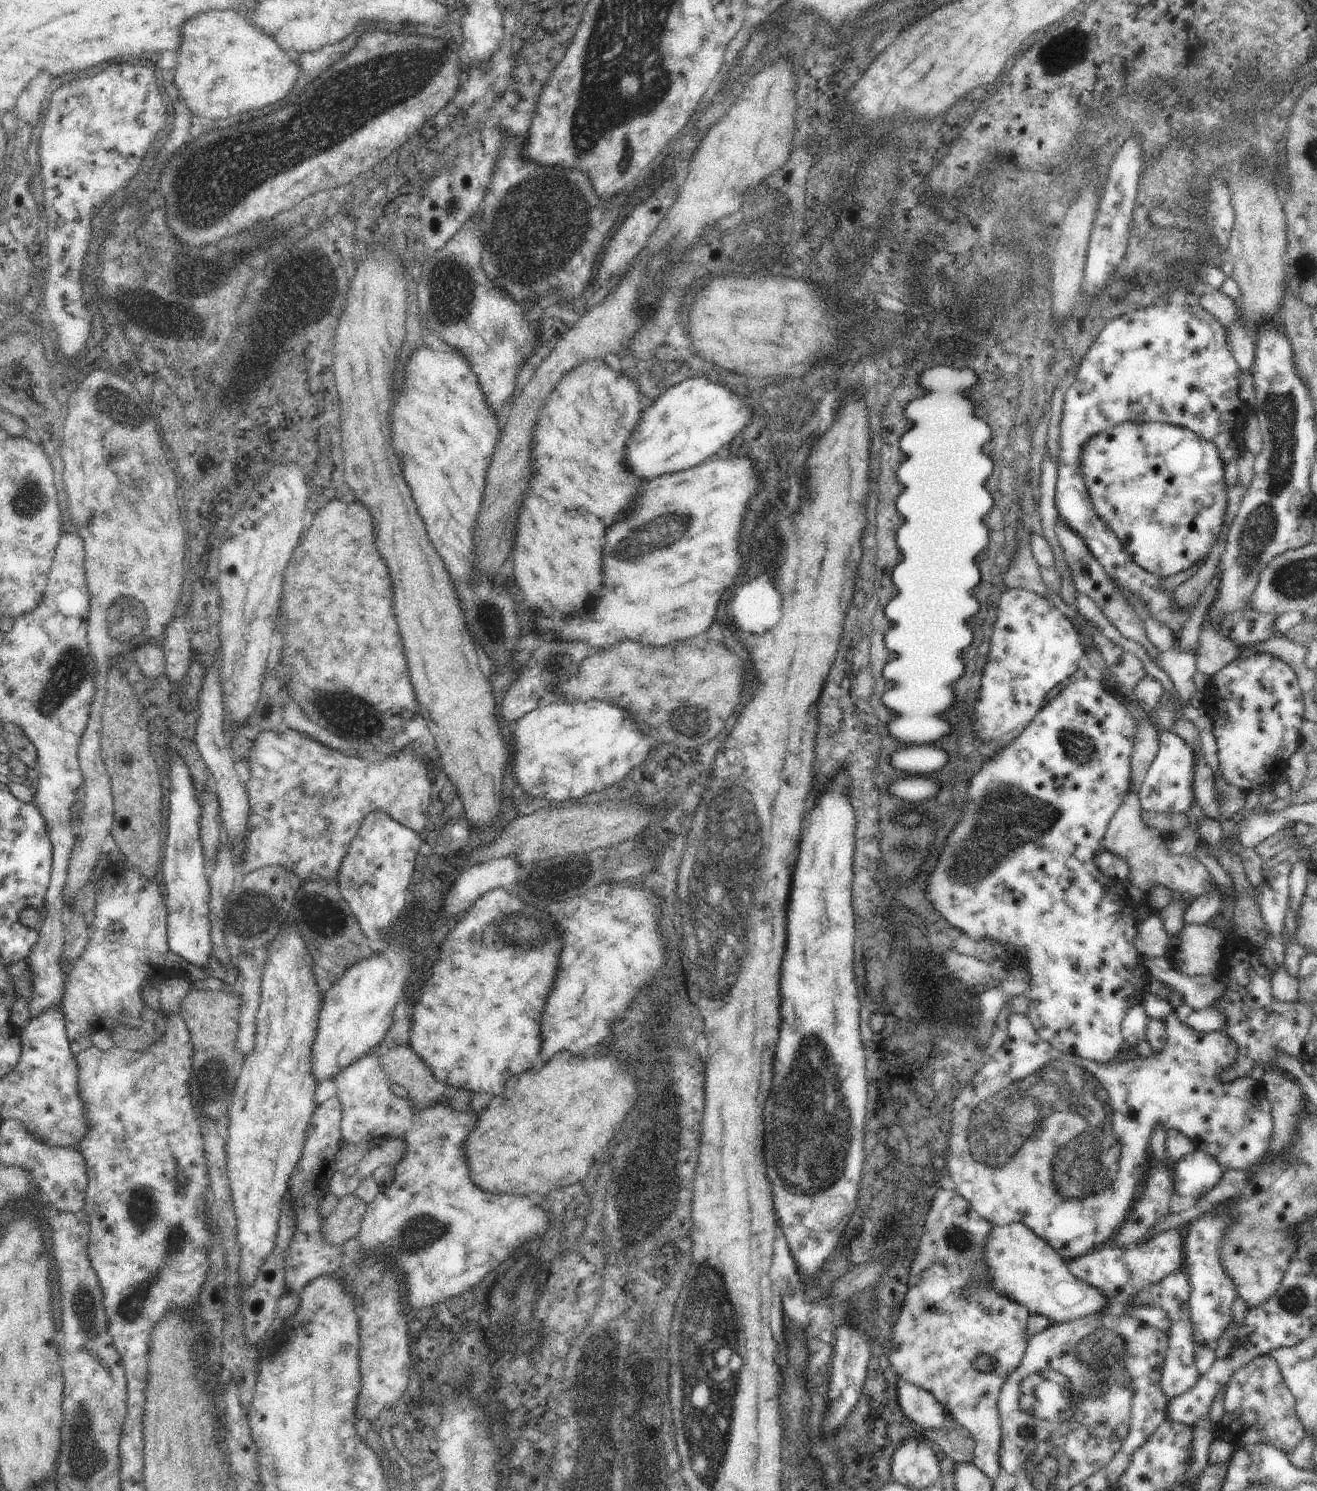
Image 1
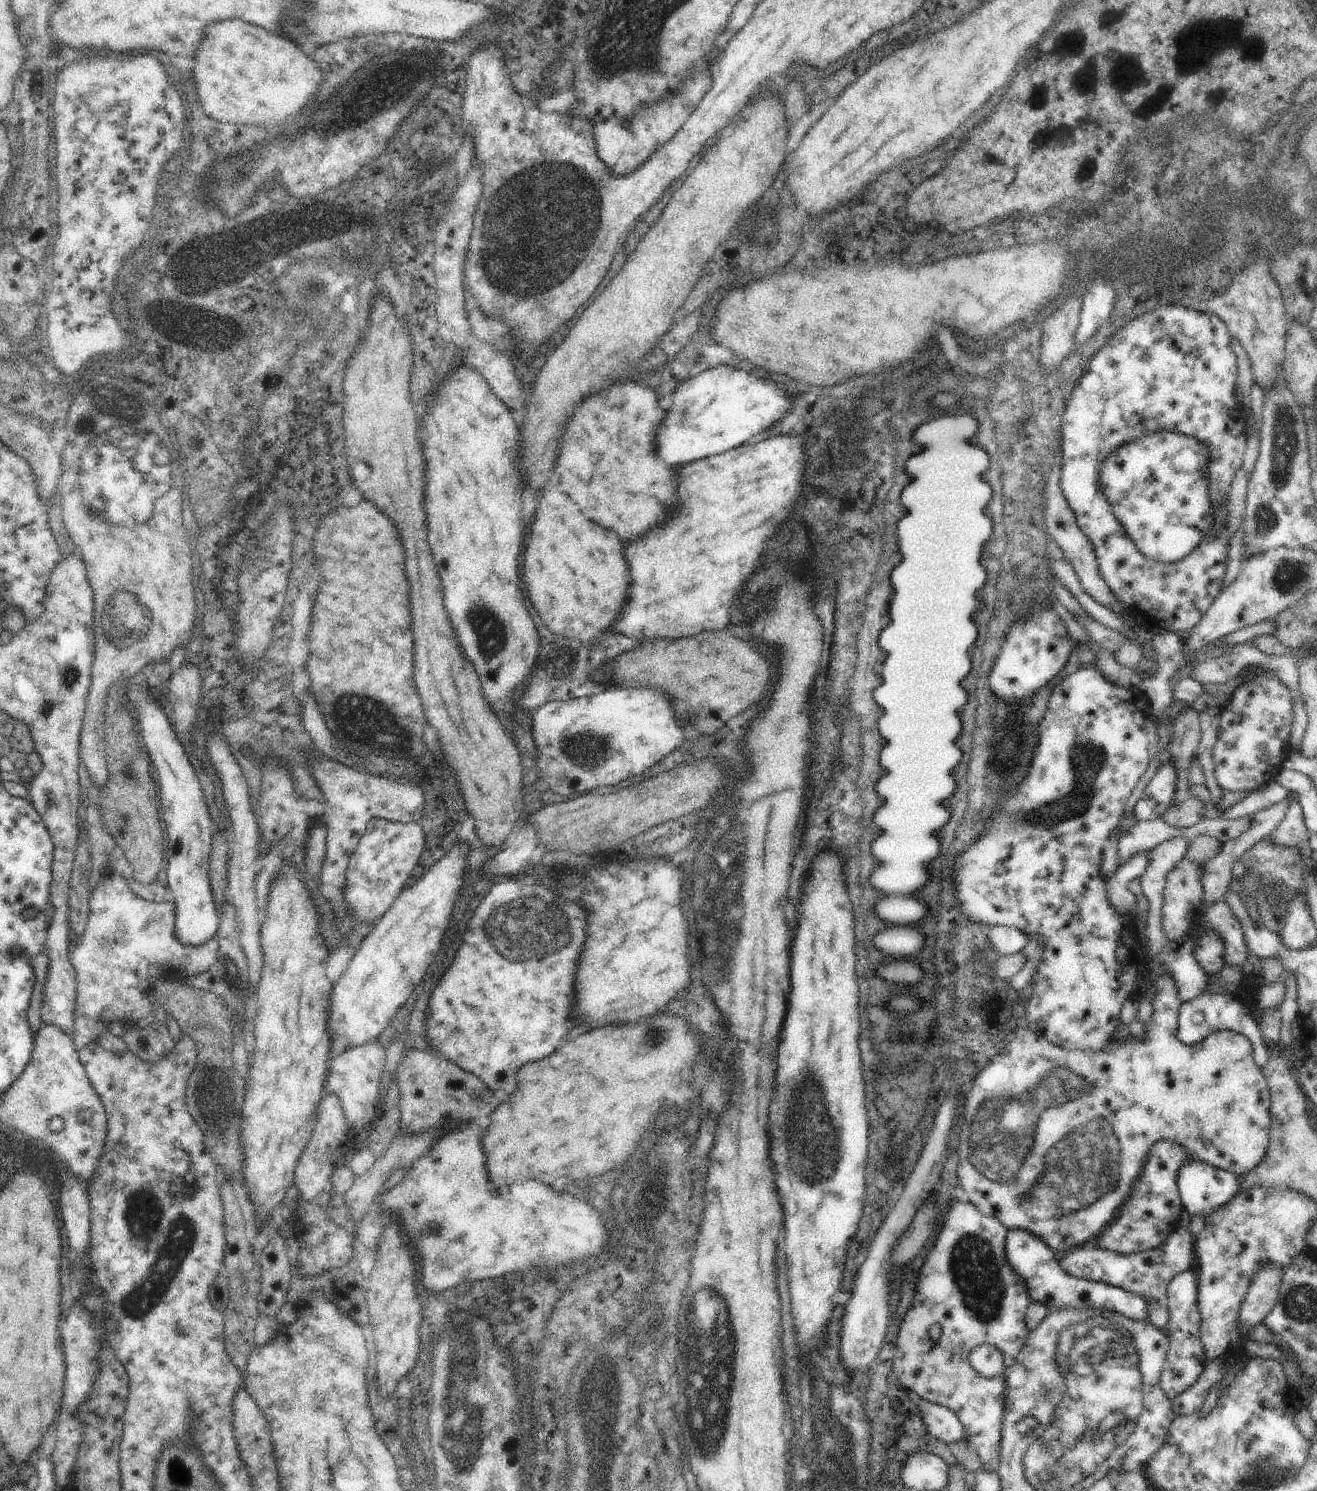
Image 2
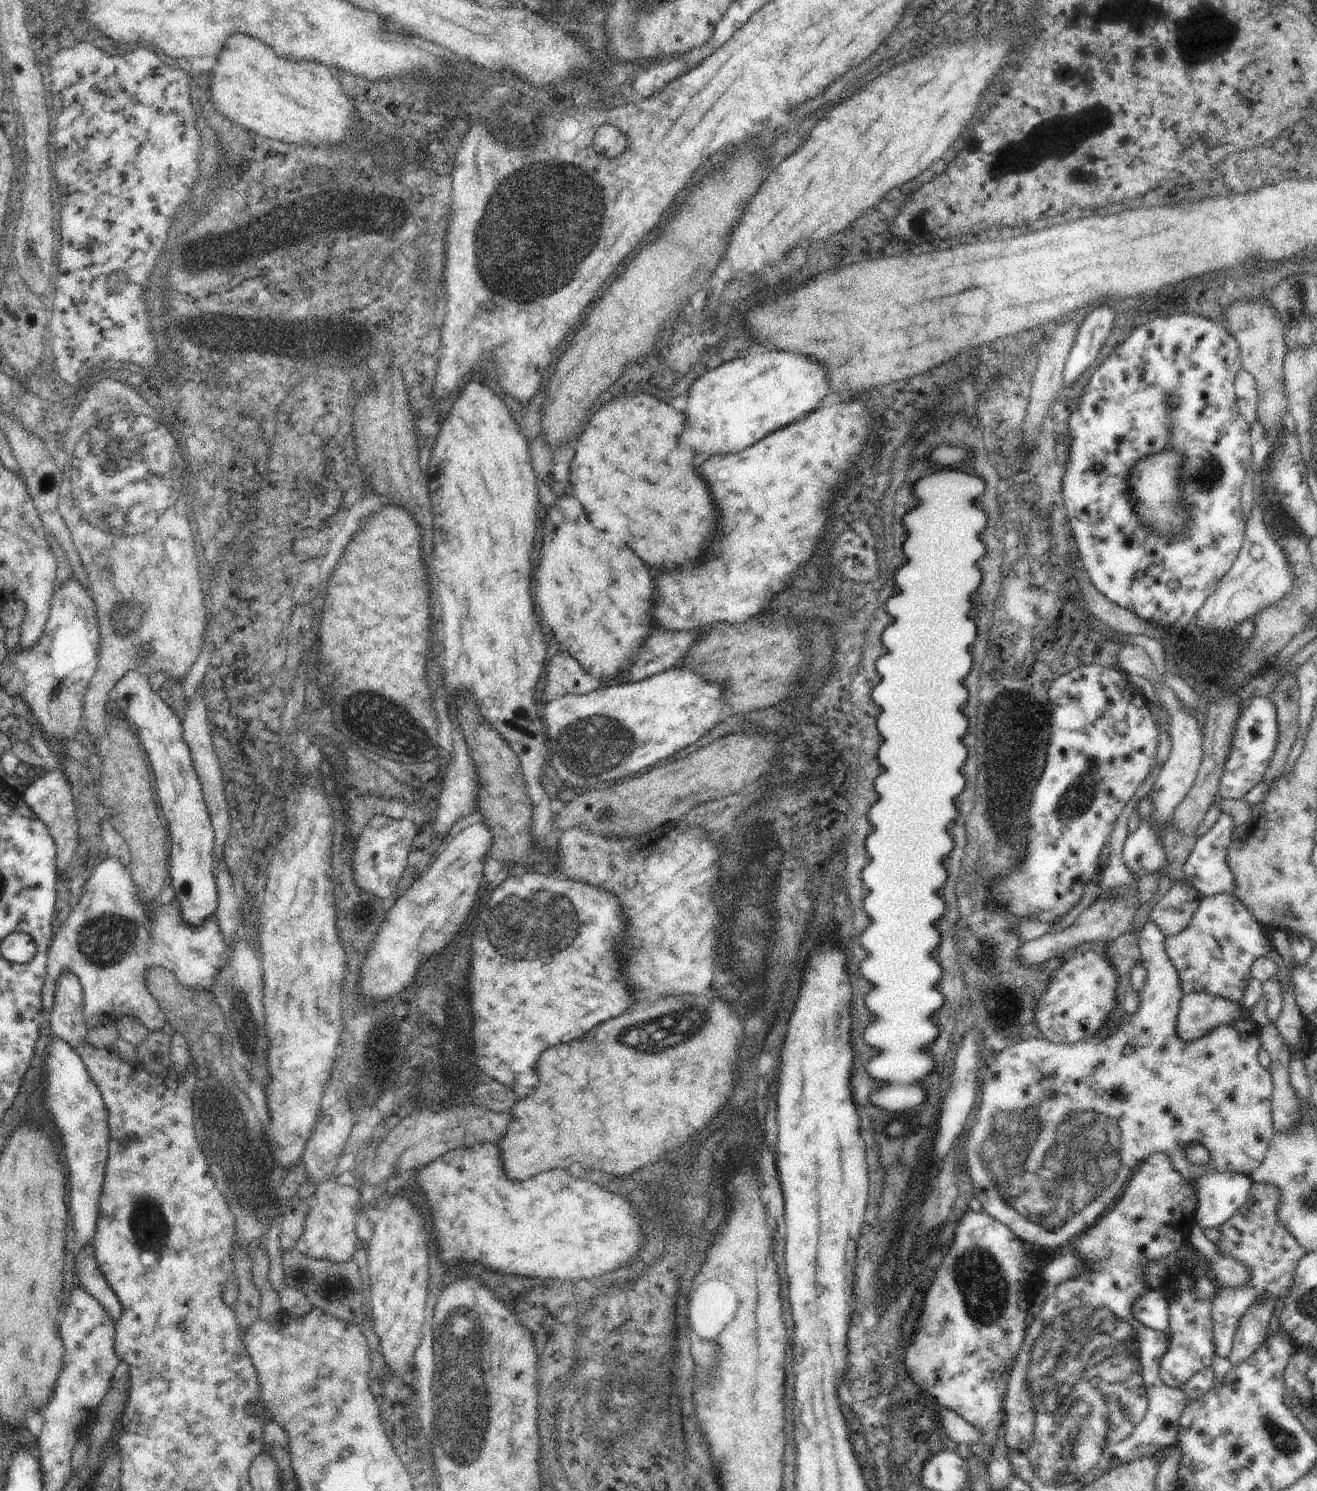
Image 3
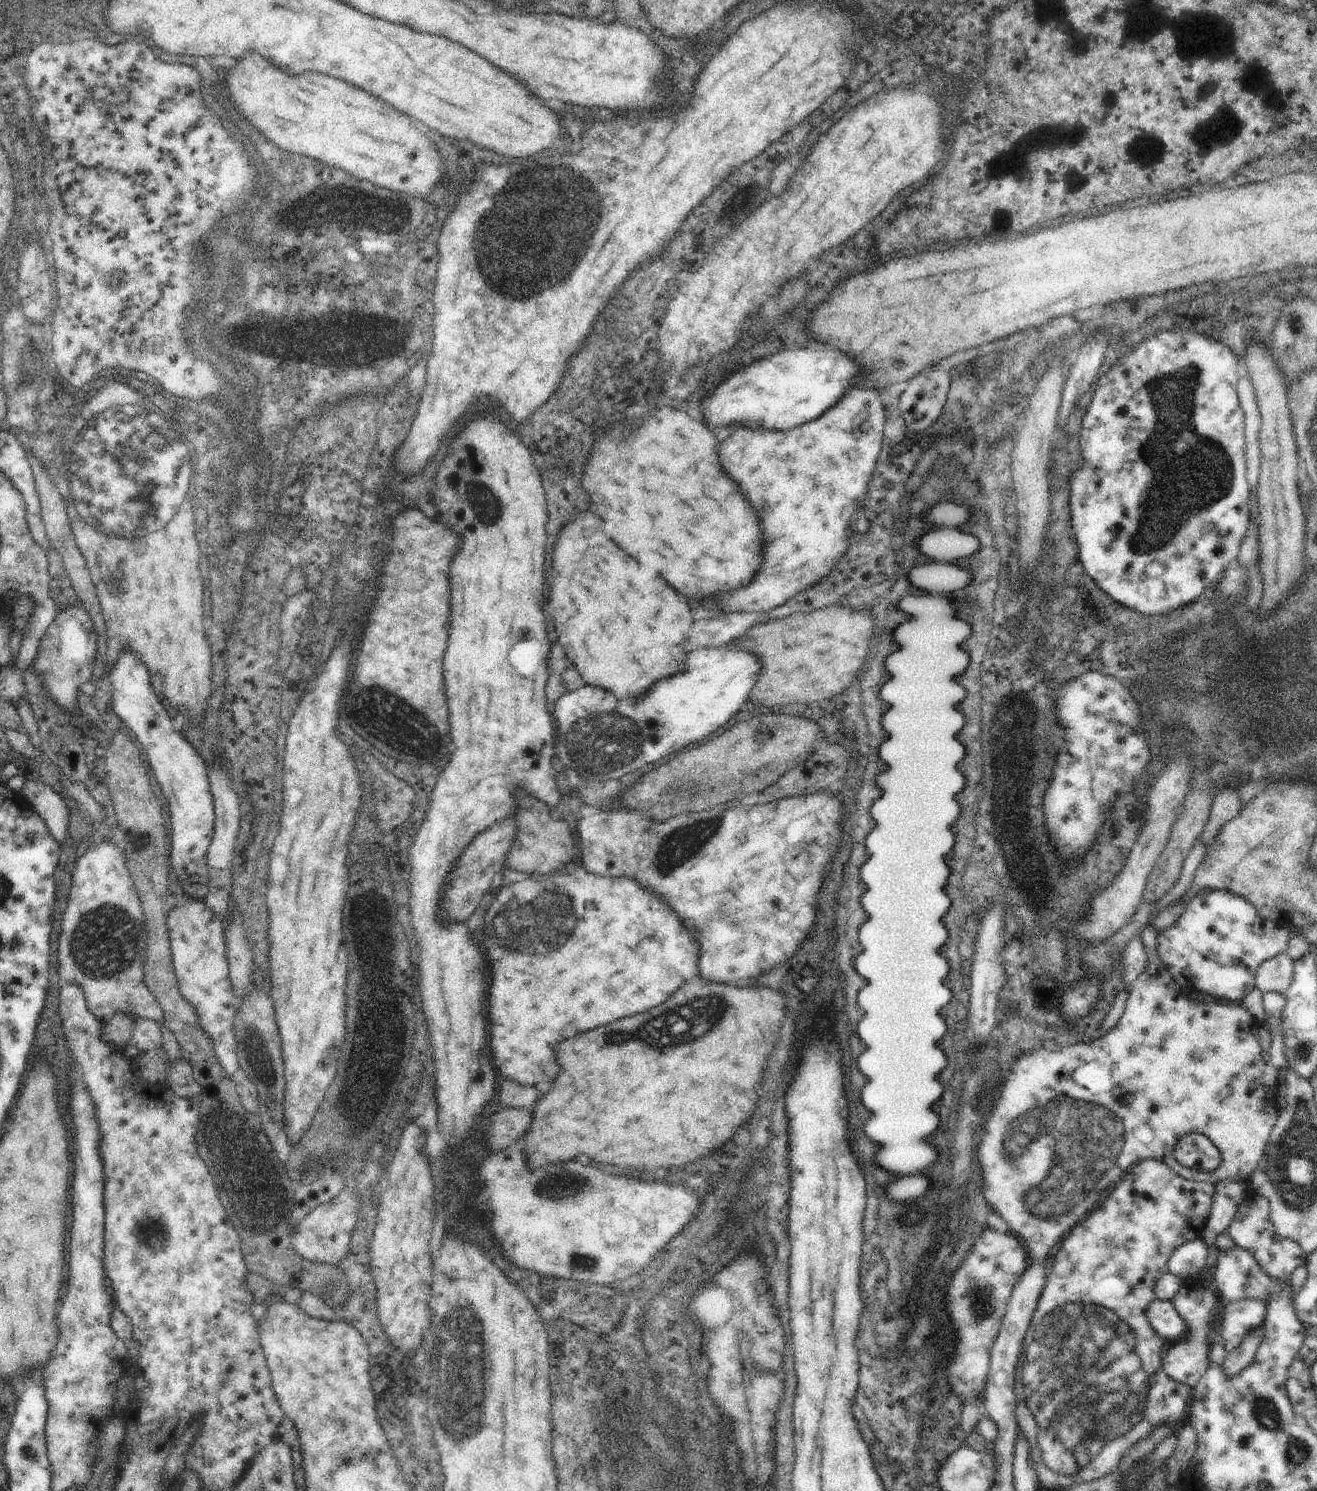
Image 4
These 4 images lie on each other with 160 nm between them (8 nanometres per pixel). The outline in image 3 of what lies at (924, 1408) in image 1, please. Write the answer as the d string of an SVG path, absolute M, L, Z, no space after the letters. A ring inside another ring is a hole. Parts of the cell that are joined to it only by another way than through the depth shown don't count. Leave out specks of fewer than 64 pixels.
M944 1406L939 1412L939 1423L947 1438L959 1444L963 1450L981 1440L981 1432L974 1425L968 1424L957 1412Z

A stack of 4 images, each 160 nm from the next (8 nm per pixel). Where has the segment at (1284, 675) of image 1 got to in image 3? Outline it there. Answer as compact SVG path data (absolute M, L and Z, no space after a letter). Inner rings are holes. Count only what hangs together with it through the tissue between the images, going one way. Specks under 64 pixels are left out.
M1252 697L1241 704L1241 715L1235 726L1229 756L1220 775L1219 798L1242 799L1249 790L1261 782L1264 770L1272 760L1279 733L1277 708L1271 697Z

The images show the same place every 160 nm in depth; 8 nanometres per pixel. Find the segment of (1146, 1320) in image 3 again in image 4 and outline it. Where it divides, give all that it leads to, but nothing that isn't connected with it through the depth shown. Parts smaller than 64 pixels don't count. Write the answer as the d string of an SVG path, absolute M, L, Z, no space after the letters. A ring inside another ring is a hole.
M1154 1299L1145 1315L1152 1328L1165 1340L1178 1342L1187 1334L1185 1320L1178 1314L1171 1300Z

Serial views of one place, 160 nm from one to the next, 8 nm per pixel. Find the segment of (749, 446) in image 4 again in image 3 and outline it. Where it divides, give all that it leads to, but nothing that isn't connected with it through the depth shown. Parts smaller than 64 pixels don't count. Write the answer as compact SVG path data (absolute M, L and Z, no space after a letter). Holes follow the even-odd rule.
M860 400L852 402L850 406L827 401L804 422L778 429L742 452L708 458L702 464L700 474L704 480L708 480L706 484L714 496L714 502L718 500L718 534L702 554L700 568L694 562L692 566L684 566L682 574L678 574L678 568L672 568L668 574L666 570L658 570L654 576L654 594L658 604L650 610L652 624L658 624L668 632L680 632L704 629L719 622L748 622L758 615L772 596L782 592L786 582L792 582L796 570L809 562L814 546L822 539L820 532L826 522L826 490L832 492L836 480L842 484L846 468L856 460L862 444L869 438L869 424L870 412Z

